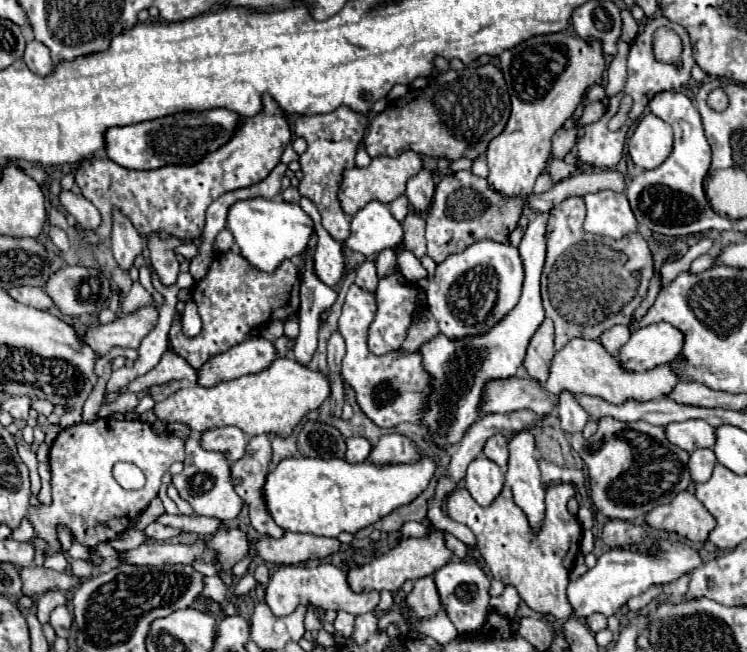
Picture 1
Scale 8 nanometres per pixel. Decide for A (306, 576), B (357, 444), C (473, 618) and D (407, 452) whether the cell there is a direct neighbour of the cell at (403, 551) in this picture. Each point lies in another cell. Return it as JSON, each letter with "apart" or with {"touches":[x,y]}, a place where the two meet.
{"A":{"touches":[353,590]},"B":"apart","C":{"touches":[442,566]},"D":"apart"}

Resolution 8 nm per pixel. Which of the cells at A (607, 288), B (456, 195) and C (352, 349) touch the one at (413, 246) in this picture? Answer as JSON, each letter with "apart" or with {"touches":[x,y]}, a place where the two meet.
{"A":"apart","B":{"touches":[424,234]},"C":"apart"}

